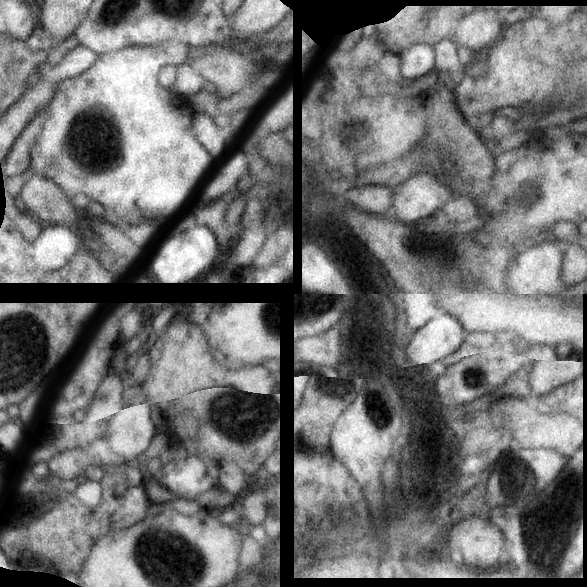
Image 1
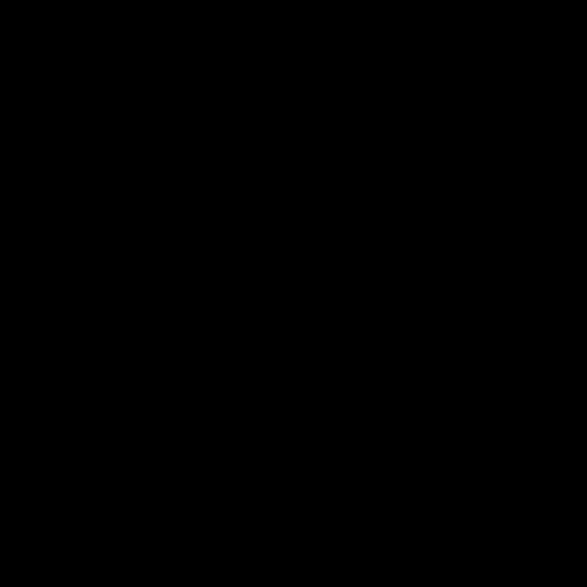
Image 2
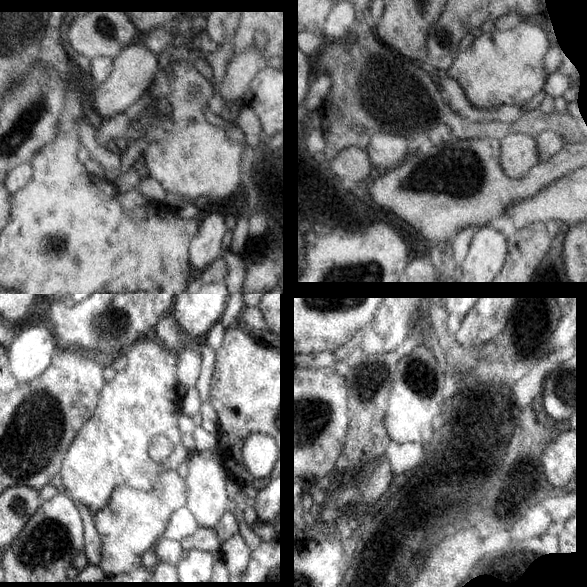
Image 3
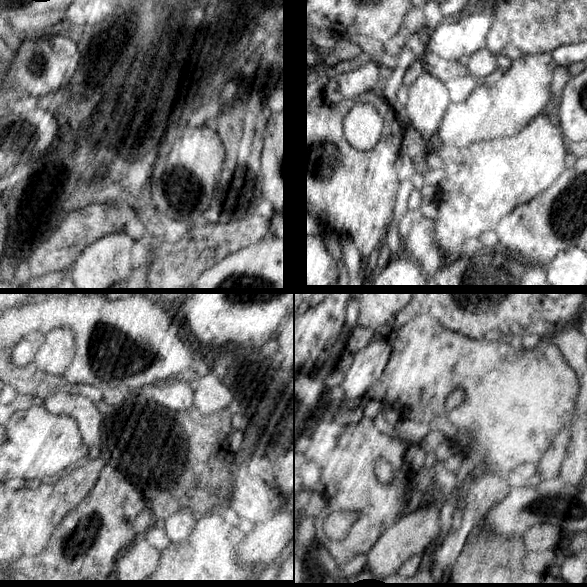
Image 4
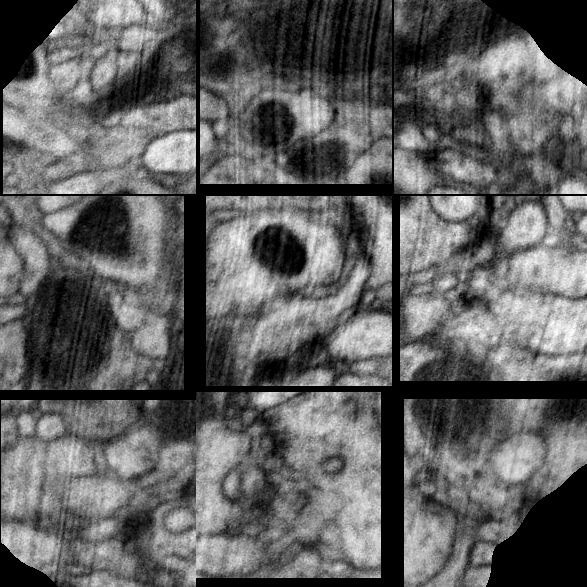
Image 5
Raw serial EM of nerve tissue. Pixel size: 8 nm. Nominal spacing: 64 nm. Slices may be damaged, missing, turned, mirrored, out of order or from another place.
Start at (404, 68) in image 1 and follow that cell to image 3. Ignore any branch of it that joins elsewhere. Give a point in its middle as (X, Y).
(336, 26)

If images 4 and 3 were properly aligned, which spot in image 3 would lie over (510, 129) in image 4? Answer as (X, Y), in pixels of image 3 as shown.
(123, 495)

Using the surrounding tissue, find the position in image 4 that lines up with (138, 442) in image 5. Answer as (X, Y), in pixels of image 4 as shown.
(255, 481)

